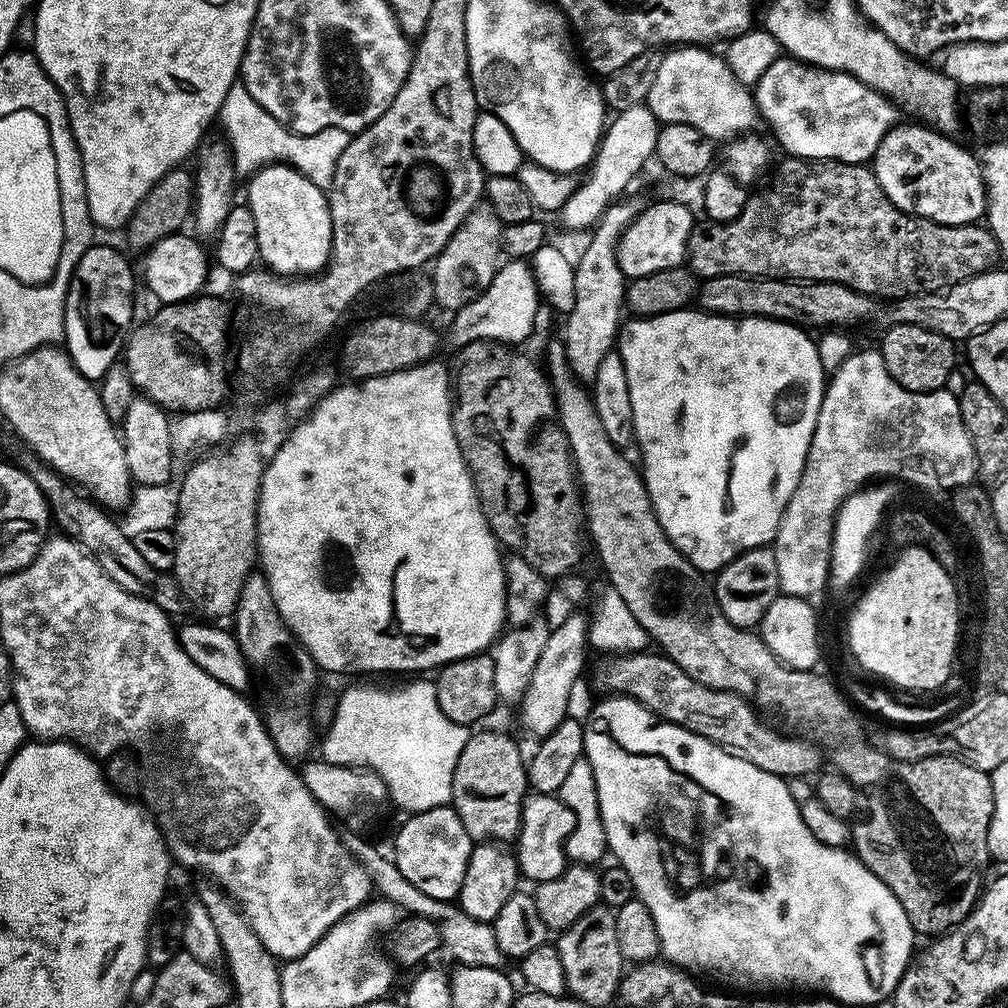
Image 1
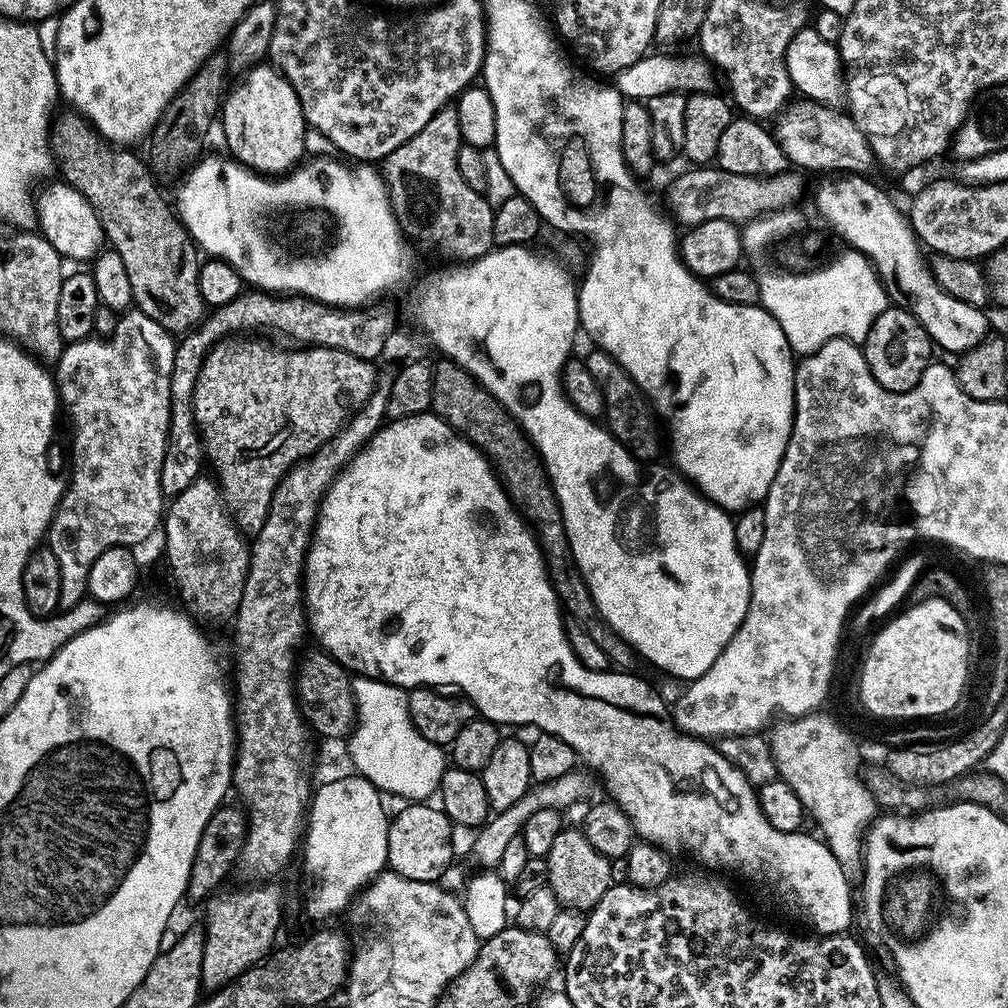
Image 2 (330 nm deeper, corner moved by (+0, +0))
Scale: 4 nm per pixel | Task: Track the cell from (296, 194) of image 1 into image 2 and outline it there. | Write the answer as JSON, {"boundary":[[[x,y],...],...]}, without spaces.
{"boundary":[[[257,66],[253,68],[251,72],[247,73],[241,80],[244,81],[241,82],[240,88],[234,89],[229,96],[227,93],[226,99],[222,104],[222,120],[224,116],[224,140],[228,143],[229,150],[233,152],[229,153],[231,153],[239,163],[243,164],[244,167],[251,168],[252,171],[257,174],[272,174],[268,172],[282,172],[278,174],[287,173],[284,171],[286,171],[287,168],[294,167],[295,164],[299,162],[300,156],[303,157],[305,155],[304,133],[306,131],[306,121],[304,119],[304,112],[300,109],[300,100],[296,97],[296,91],[293,90],[290,81],[285,80],[284,77],[276,71],[275,67],[272,66]]]}

